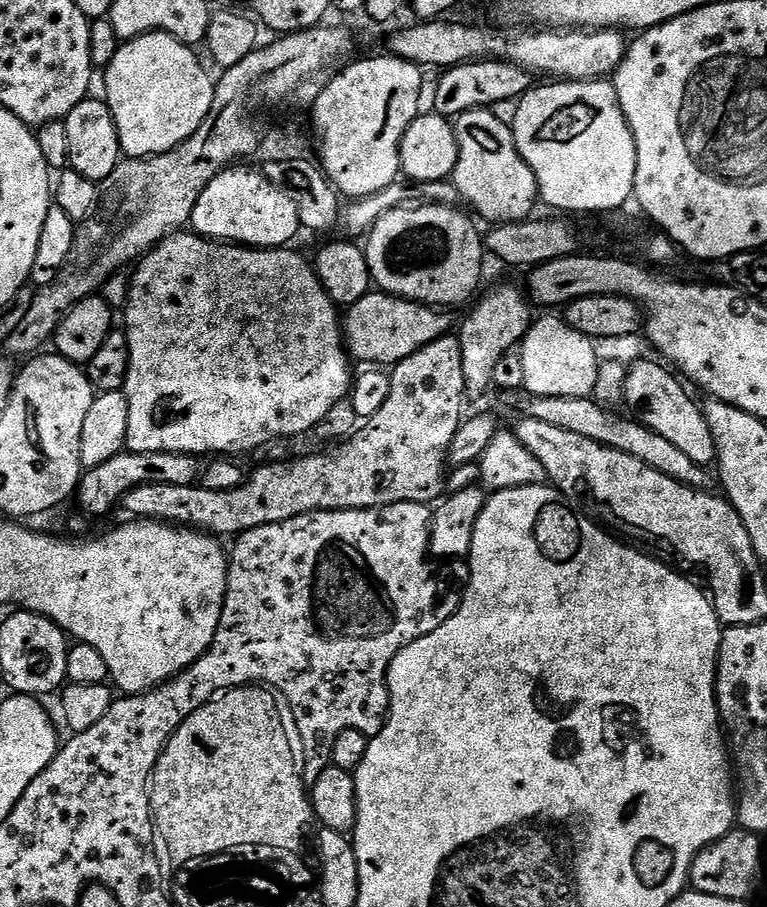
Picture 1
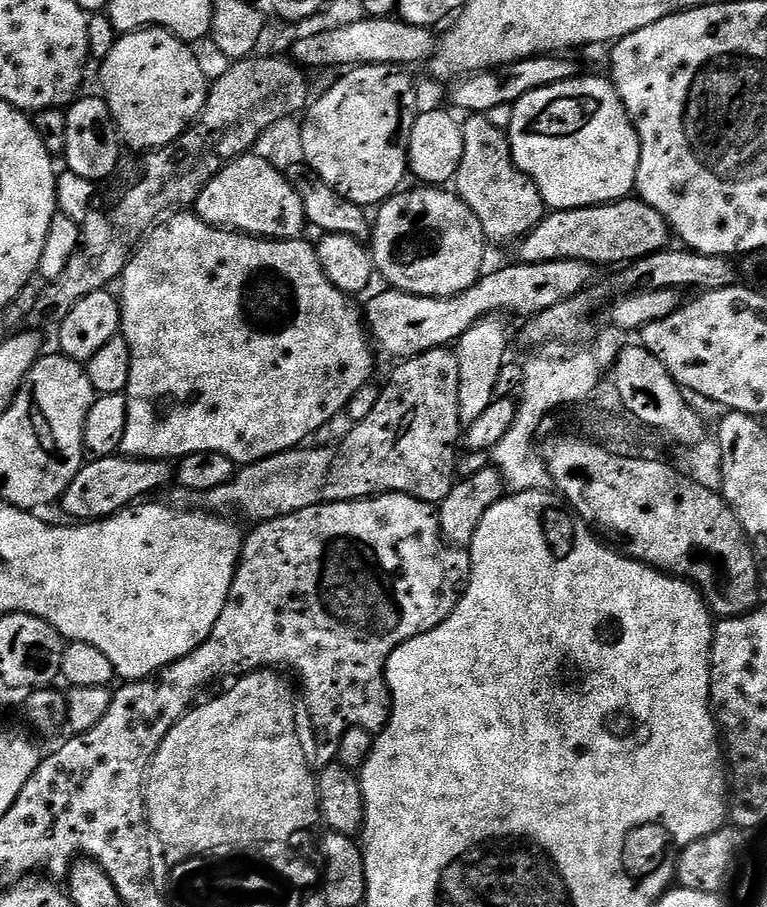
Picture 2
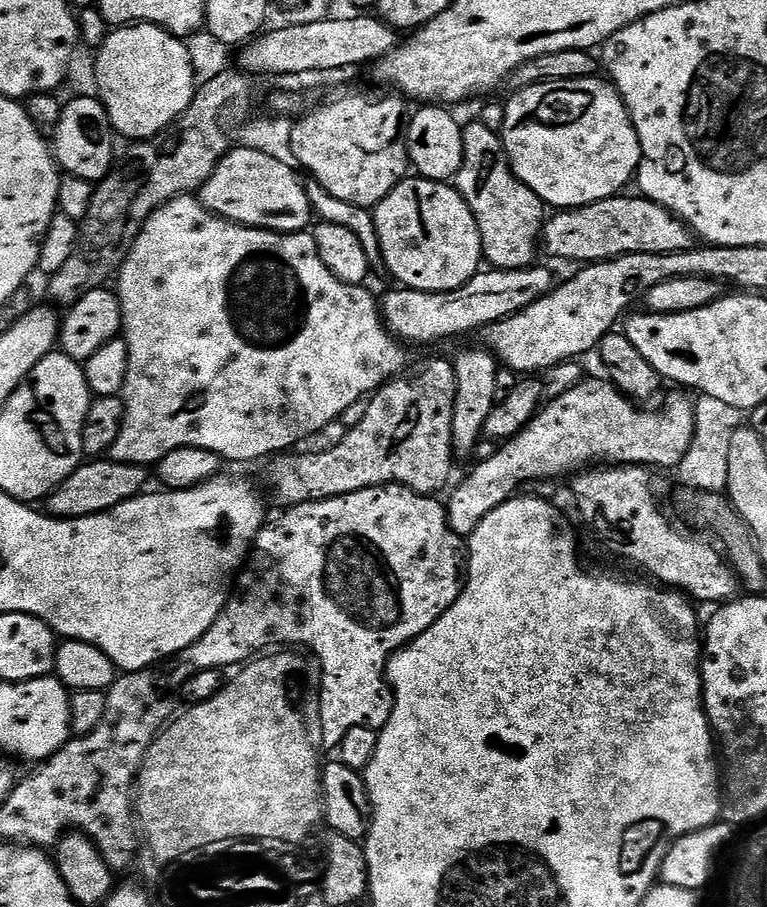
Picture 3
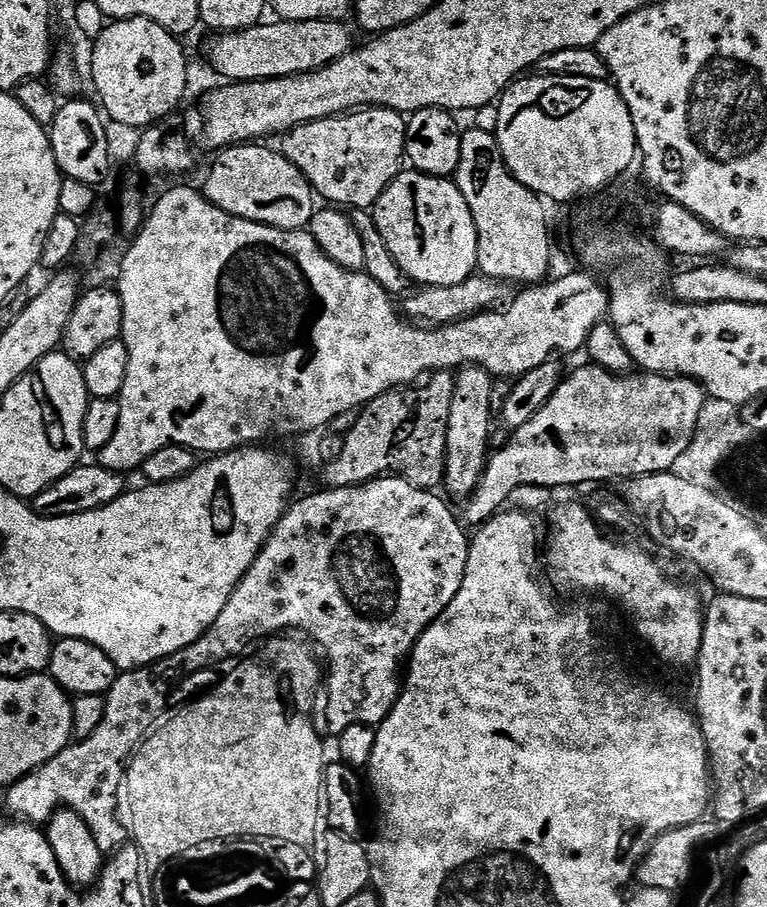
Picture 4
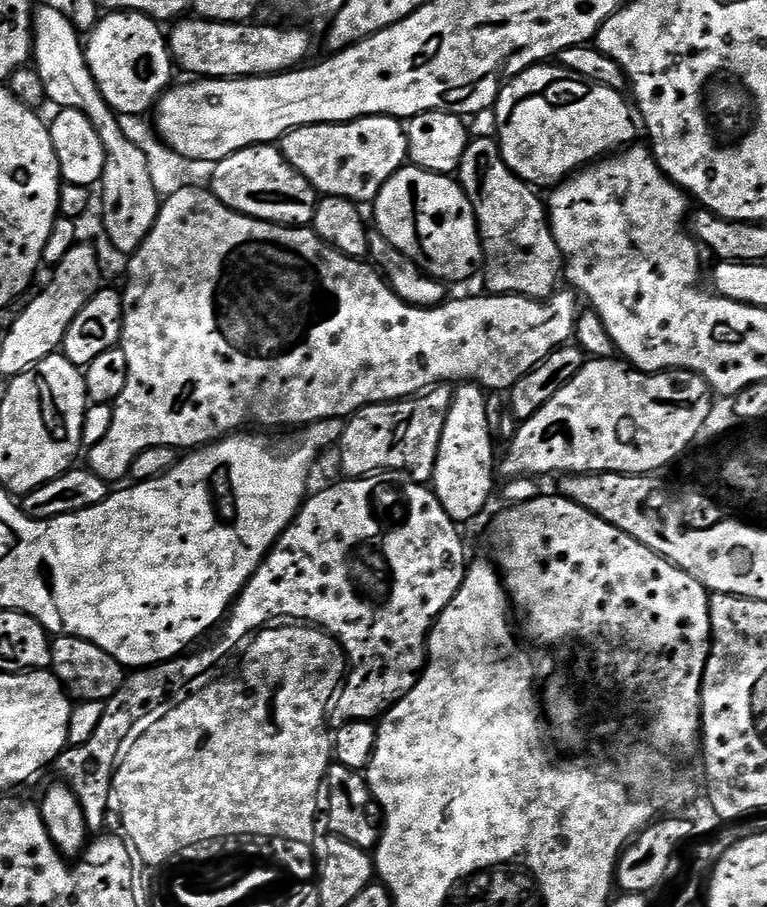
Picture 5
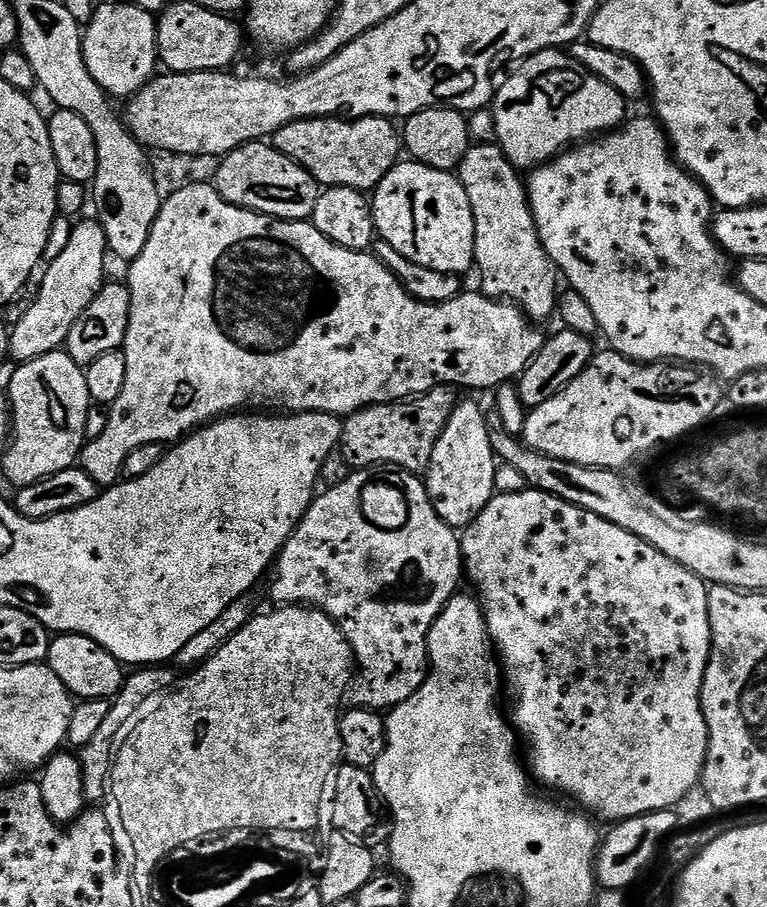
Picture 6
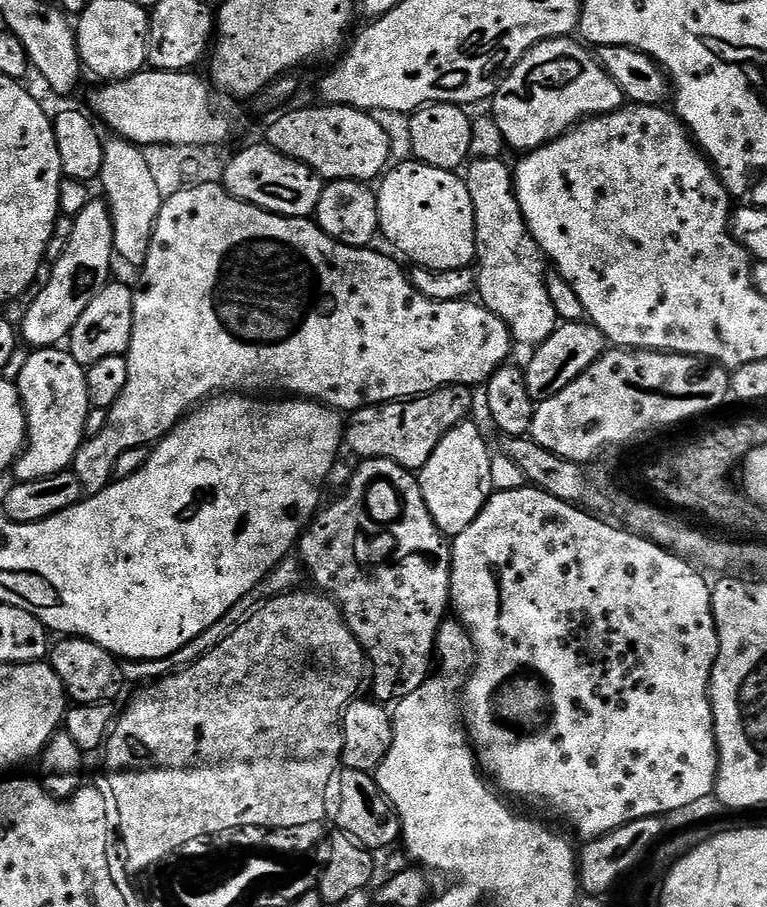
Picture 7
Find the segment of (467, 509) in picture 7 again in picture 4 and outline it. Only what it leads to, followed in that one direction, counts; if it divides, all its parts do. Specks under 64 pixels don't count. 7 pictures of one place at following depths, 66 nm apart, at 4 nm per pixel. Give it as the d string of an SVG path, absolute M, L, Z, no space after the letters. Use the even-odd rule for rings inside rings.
M465 366L455 373L456 389L454 390L454 402L450 402L450 422L446 430L446 458L444 459L444 483L448 488L447 495L467 498L478 486L478 482L484 473L484 467L488 465L490 447L488 448L488 431L492 428L492 416L494 420L494 408L492 412L492 384L494 377L485 370L475 366Z

